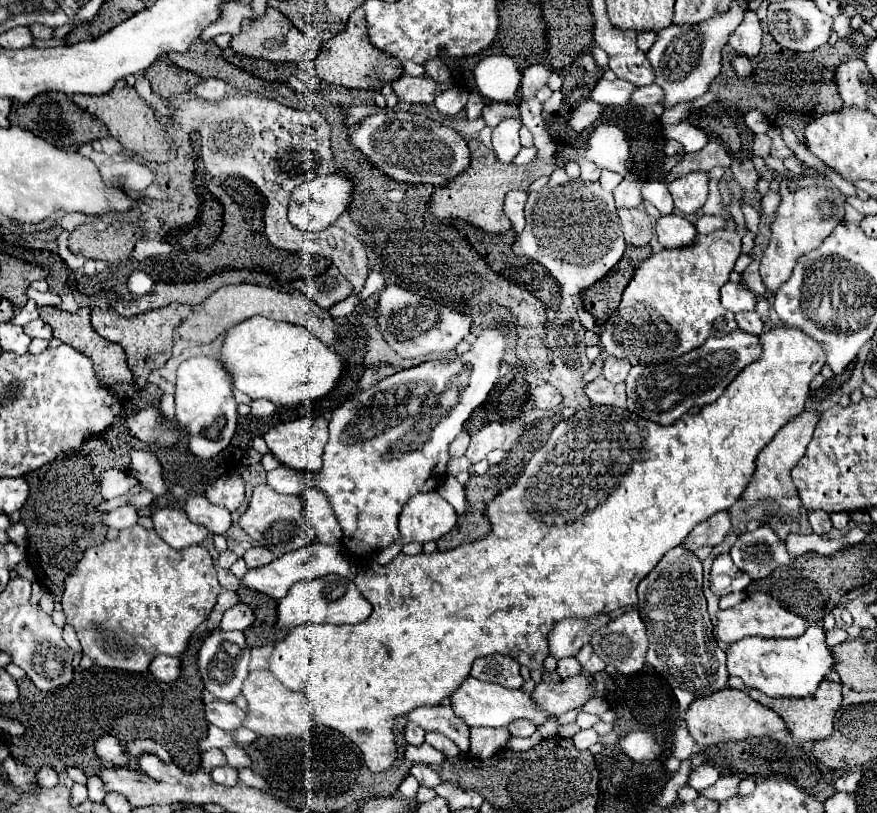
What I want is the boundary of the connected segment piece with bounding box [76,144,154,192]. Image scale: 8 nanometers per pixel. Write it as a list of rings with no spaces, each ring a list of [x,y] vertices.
[[[88,144],[80,146],[76,152],[84,158],[90,158],[98,166],[98,170],[100,170],[100,174],[106,182],[120,180],[124,184],[124,188],[142,192],[154,180],[154,174],[150,172],[148,166],[144,166],[142,162],[138,162],[136,158],[132,158],[124,152],[108,156],[108,154],[102,154],[102,152],[94,152],[92,146],[88,146]]]

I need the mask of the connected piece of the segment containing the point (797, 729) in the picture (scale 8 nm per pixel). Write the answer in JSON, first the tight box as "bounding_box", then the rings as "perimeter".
{"bounding_box":[748,680,842,744],"perimeter":[[[822,680],[820,686],[816,688],[816,696],[806,696],[806,698],[768,698],[766,694],[758,692],[758,690],[748,690],[748,694],[758,700],[760,704],[766,704],[768,708],[772,708],[778,716],[782,716],[782,720],[788,726],[788,732],[792,734],[796,744],[804,744],[804,742],[818,742],[824,740],[832,734],[832,720],[834,720],[834,712],[838,710],[840,702],[842,702],[842,694],[840,694],[842,684],[832,682],[832,680]]]}

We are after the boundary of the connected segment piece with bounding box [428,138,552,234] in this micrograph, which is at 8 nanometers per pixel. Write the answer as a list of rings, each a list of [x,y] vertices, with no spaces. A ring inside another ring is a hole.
[[[476,138],[468,140],[468,148],[472,150],[472,162],[470,166],[452,178],[448,184],[438,186],[434,194],[428,200],[428,210],[438,220],[464,220],[482,232],[488,234],[506,234],[512,230],[510,220],[506,218],[502,206],[504,196],[510,190],[528,190],[528,186],[542,174],[552,174],[552,166],[544,164],[542,158],[536,160],[536,164],[526,166],[498,166],[498,160],[494,158],[494,152],[486,148]]]

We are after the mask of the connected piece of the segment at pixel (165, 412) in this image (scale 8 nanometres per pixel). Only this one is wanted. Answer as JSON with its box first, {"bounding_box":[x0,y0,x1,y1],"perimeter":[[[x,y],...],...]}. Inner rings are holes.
{"bounding_box":[158,396,175,422],"perimeter":[[[162,396],[160,404],[158,404],[158,410],[160,410],[160,414],[162,414],[162,418],[164,418],[164,420],[172,422],[175,416],[174,398],[172,398],[172,396]]]}

